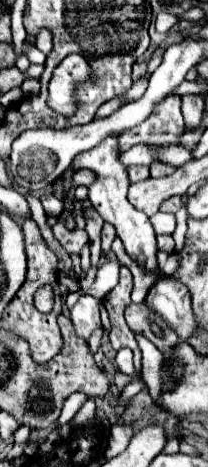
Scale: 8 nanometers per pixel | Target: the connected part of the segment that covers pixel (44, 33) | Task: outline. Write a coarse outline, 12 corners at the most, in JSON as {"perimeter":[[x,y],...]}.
{"perimeter":[[49,29],[37,33],[39,51],[47,55],[53,49],[53,33]]}

